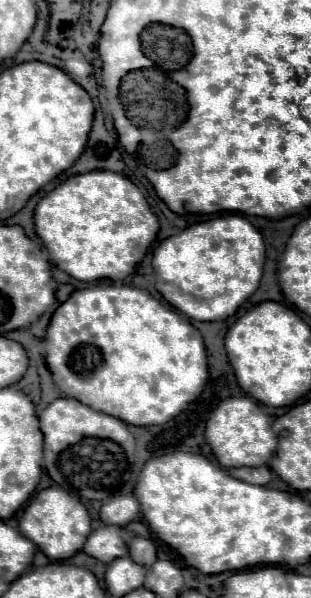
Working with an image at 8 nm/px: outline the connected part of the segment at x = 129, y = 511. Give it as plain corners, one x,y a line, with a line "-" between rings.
114,496
100,510
100,520
104,524
126,526
140,516
140,504
136,504
134,496

